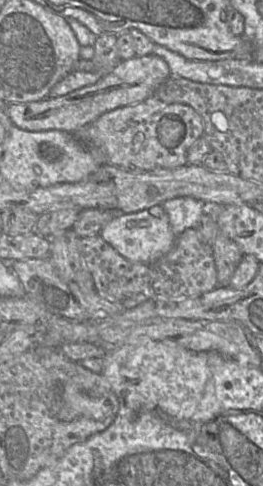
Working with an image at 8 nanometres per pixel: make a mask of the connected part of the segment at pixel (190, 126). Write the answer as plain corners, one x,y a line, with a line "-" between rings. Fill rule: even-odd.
154,95
99,116
87,128
89,139
103,153
107,163
126,168
152,170
187,164
188,150
204,134
200,114
186,104
169,104

